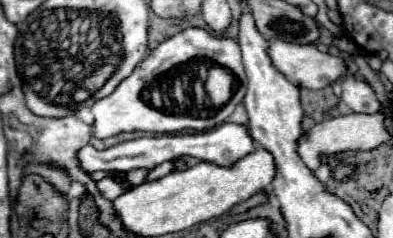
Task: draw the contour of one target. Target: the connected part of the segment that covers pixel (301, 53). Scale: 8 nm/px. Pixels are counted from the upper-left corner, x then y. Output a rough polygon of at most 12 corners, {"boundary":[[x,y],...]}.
{"boundary":[[273,39],[269,55],[289,81],[329,87],[347,73],[343,55]]}

